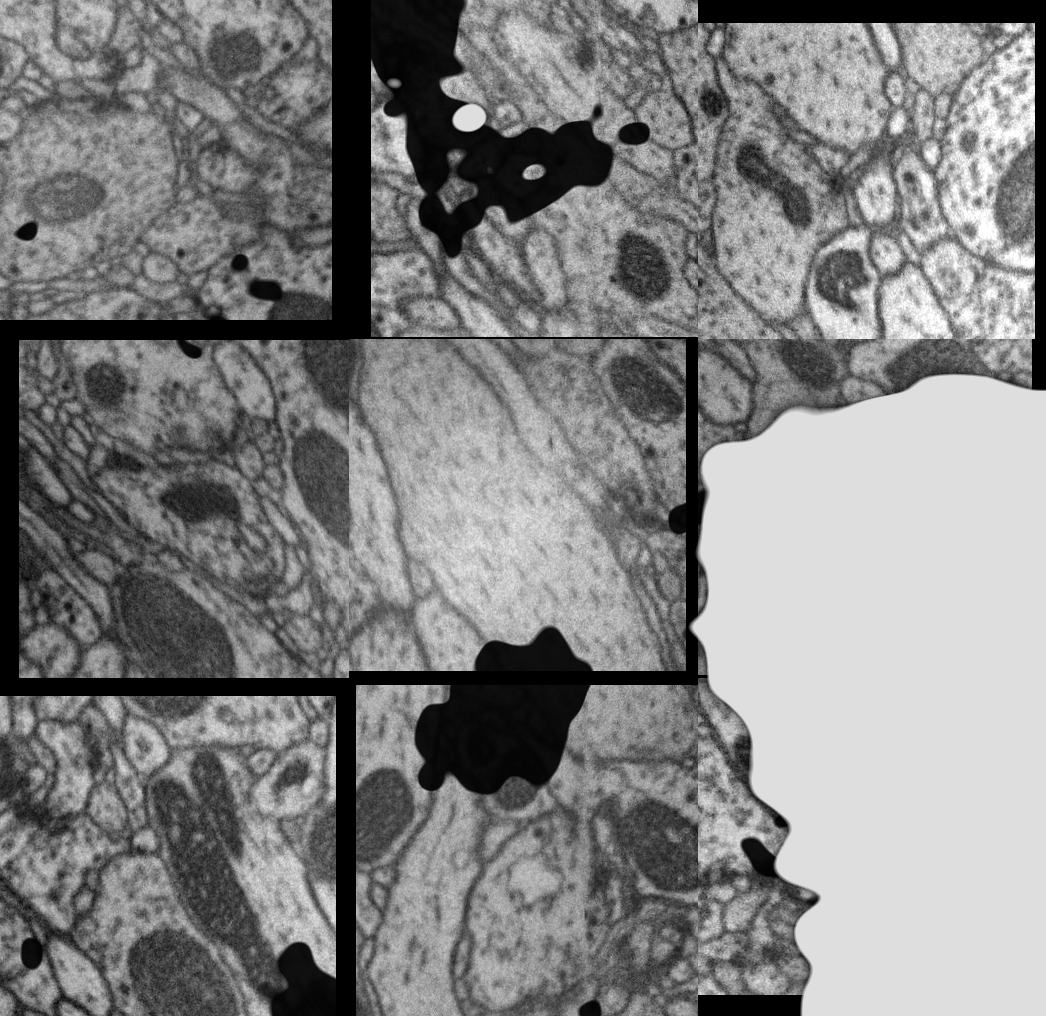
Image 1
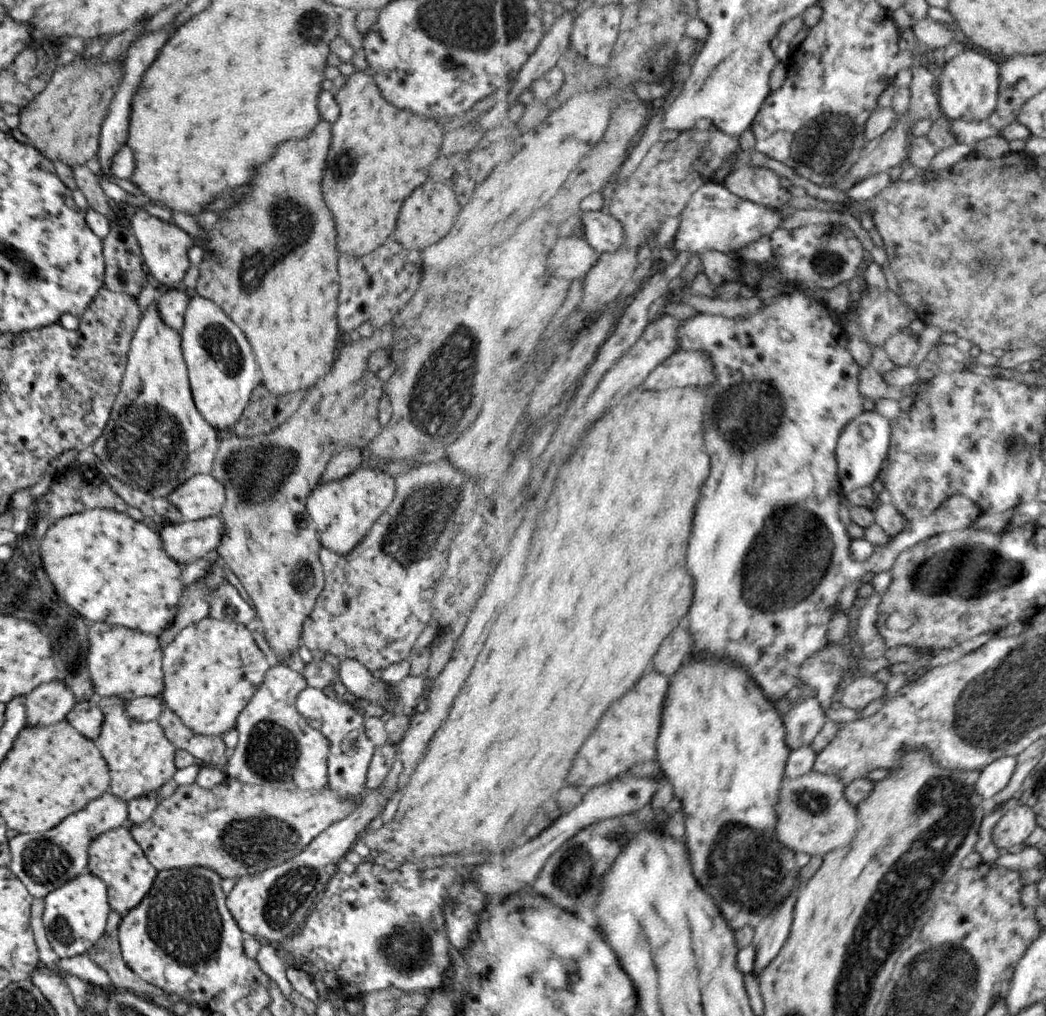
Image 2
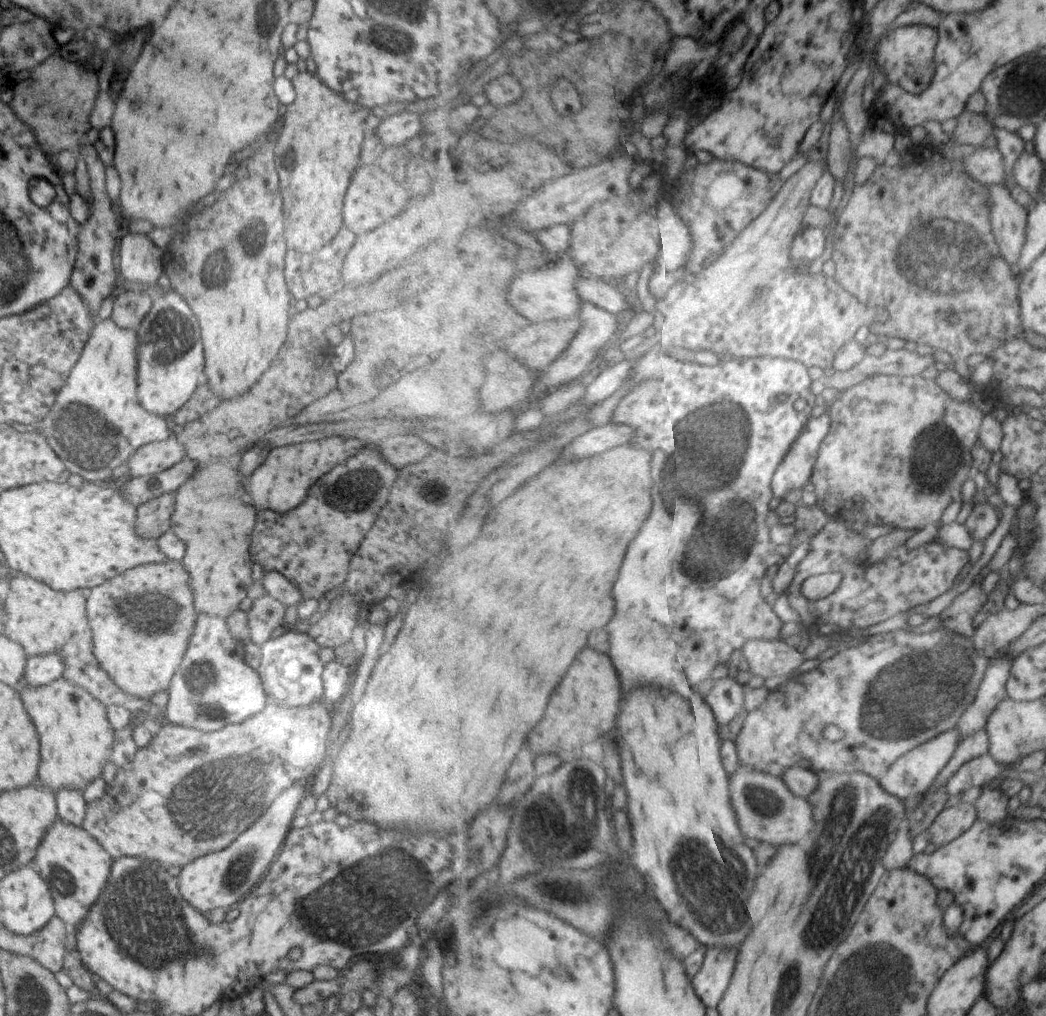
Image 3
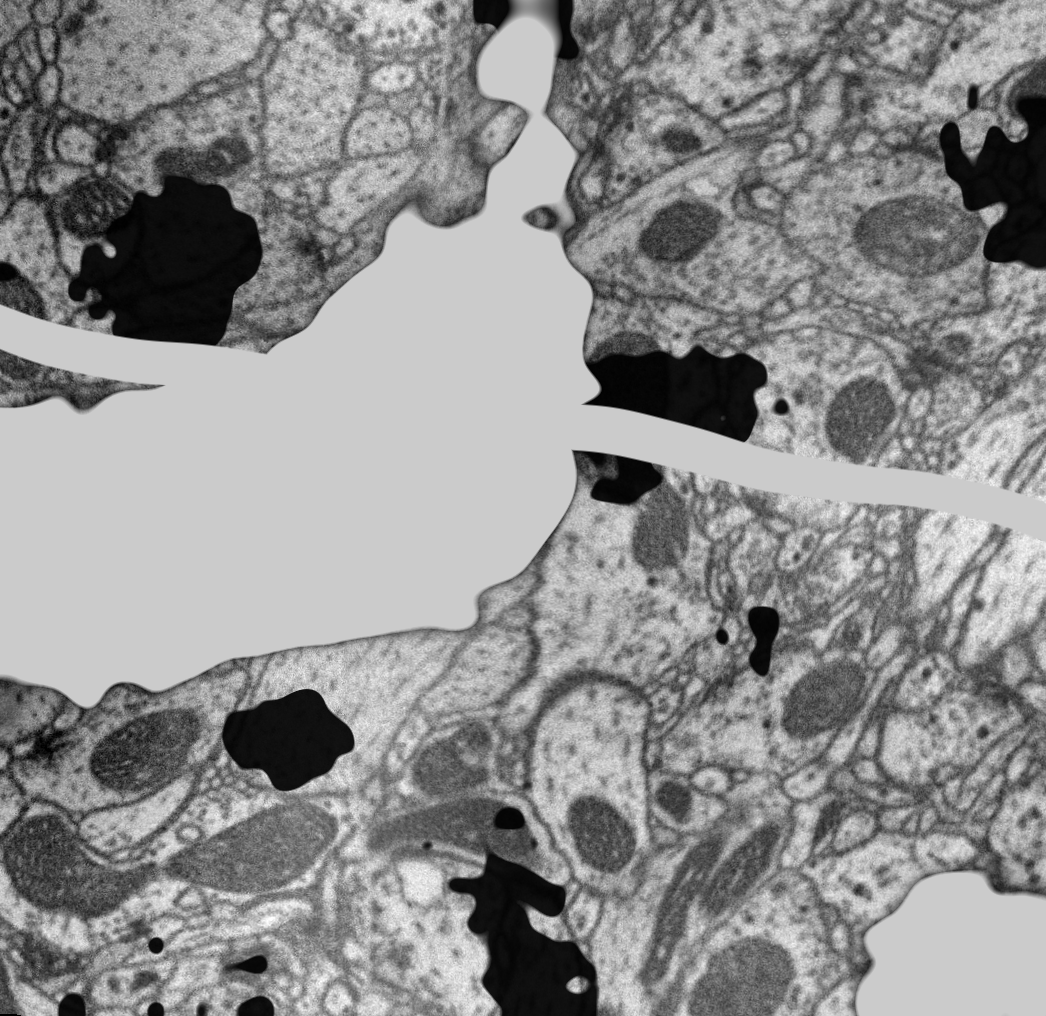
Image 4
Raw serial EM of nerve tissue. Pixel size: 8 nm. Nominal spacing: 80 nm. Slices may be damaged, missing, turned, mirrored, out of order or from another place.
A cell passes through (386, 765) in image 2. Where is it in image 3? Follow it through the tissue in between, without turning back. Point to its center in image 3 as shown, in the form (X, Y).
(336, 678)

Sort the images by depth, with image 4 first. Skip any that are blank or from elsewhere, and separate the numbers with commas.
4, 3, 1, 2

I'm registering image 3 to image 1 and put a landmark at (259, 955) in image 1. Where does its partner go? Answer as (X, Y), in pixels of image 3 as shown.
(792, 972)

